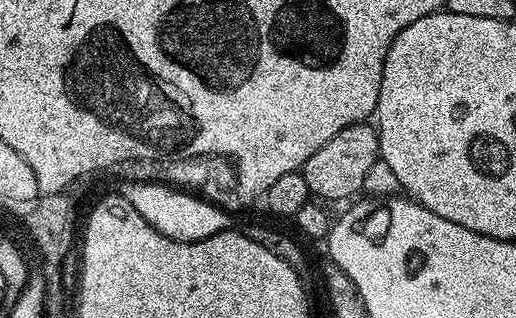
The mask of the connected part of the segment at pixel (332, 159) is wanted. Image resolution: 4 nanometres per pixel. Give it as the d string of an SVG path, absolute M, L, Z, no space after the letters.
M360 123L345 127L345 131L337 131L337 135L333 135L333 139L329 139L329 143L321 147L321 151L309 155L301 172L305 183L309 183L312 198L323 203L343 200L346 202L356 196L355 192L362 190L369 167L379 158L378 128L371 123Z

